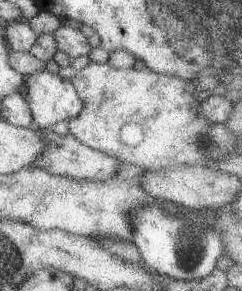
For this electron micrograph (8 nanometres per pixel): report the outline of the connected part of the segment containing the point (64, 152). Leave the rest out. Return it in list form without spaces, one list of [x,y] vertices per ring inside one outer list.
[[[30,123],[29,126],[36,130],[41,139],[46,142],[46,148],[42,149],[37,158],[33,159],[32,166],[47,171],[49,174],[99,182],[114,176],[120,165],[116,158],[85,146],[70,133],[59,136],[49,128],[41,128],[34,123]]]

